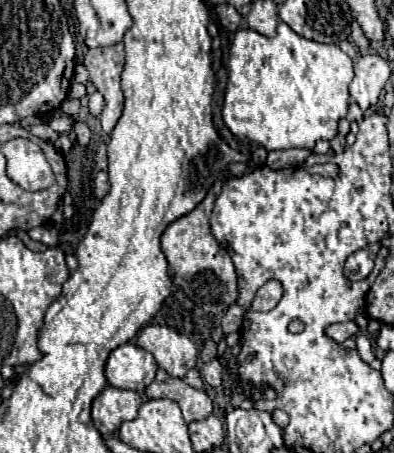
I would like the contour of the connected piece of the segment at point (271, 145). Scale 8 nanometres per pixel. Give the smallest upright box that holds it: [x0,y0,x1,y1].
[223,22,353,150]

